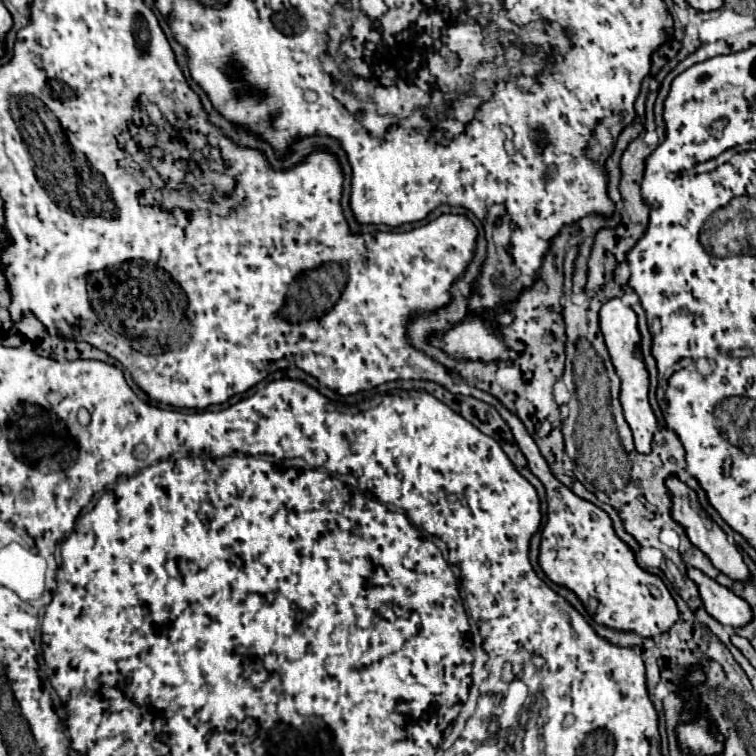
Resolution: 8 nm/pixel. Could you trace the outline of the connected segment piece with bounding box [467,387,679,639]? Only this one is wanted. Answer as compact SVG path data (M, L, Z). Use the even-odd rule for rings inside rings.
M469 387L467 395L483 399L485 403L493 405L499 411L499 415L511 427L513 437L521 453L525 455L531 473L543 483L547 491L549 513L541 533L541 549L539 549L539 565L545 571L545 575L553 583L573 591L587 609L587 613L593 617L593 621L599 625L605 625L615 631L631 631L643 639L653 639L669 631L679 619L679 611L669 589L659 577L645 573L635 563L633 551L621 539L617 539L609 515L599 507L595 507L593 503L579 499L571 489L567 489L553 477L547 461L539 453L523 421L507 407L503 407L499 399L473 387Z

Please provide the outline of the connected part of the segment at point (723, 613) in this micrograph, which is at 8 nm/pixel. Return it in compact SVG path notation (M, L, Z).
M687 567L687 577L697 585L705 611L723 625L743 627L751 619L751 607L727 587L709 579L695 567Z

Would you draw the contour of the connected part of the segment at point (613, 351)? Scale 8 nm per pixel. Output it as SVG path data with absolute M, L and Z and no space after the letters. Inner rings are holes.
M609 299L607 303L603 303L603 307L599 309L599 325L601 325L601 333L607 345L607 351L611 355L611 363L621 379L621 407L625 413L625 421L631 427L633 439L635 439L635 449L637 453L649 453L651 451L651 439L653 433L657 429L657 419L651 411L647 393L649 393L649 375L647 369L643 365L641 359L641 351L639 351L639 329L637 329L637 315L633 313L631 307L623 305L621 299Z

